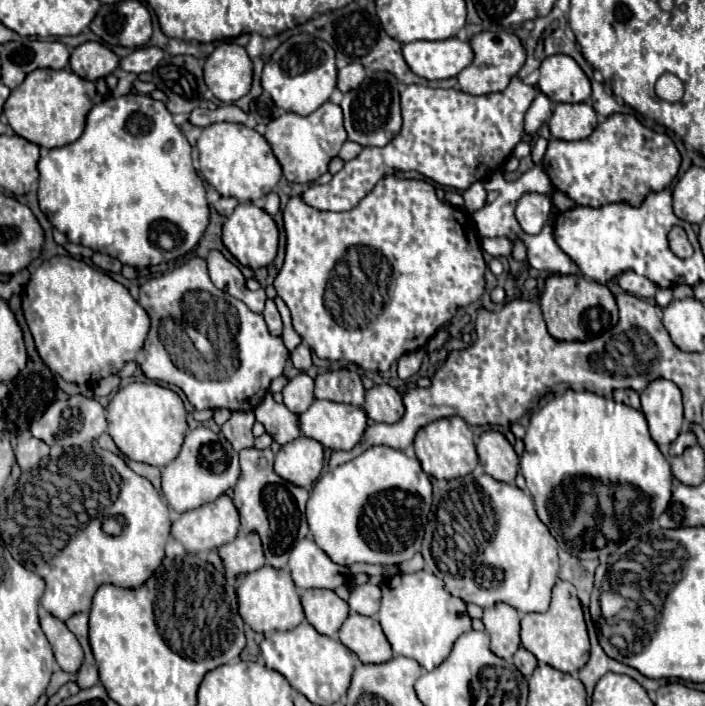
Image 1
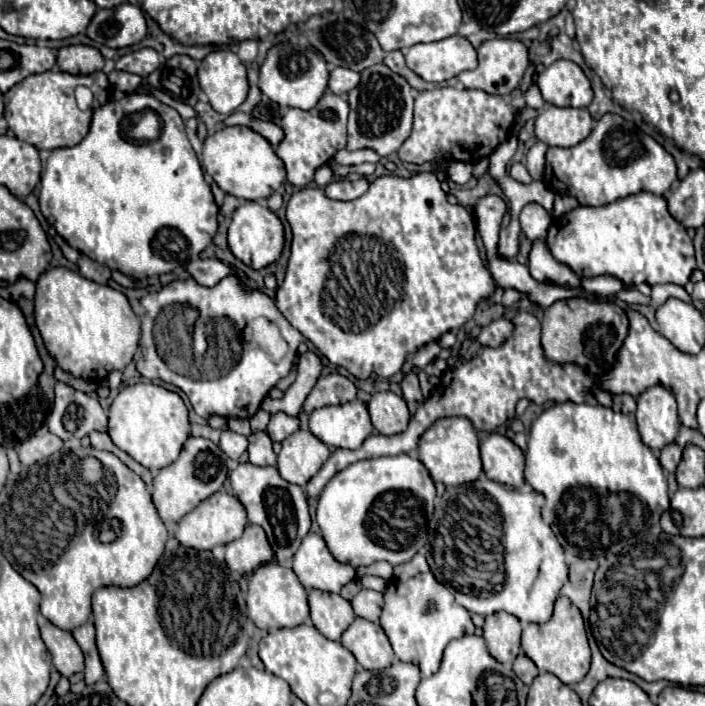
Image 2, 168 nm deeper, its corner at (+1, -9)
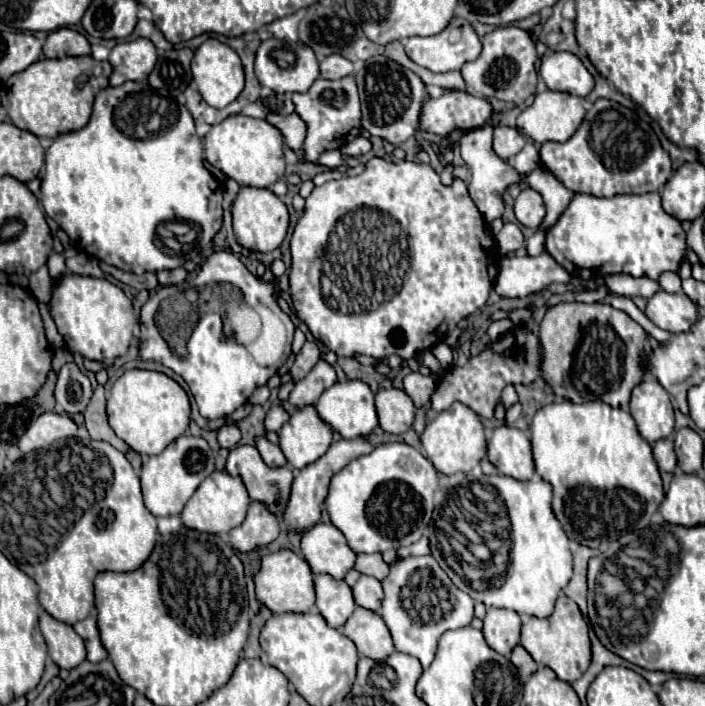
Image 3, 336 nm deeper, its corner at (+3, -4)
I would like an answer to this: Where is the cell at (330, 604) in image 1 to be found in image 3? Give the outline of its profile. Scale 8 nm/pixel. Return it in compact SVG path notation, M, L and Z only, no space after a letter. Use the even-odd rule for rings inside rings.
M315 575L315 593L317 593L317 609L323 619L333 629L341 629L345 621L355 611L355 601L351 589L345 581L335 581L329 575Z

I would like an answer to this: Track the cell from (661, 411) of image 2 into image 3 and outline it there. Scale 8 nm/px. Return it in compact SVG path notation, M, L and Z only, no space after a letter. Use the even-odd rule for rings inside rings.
M645 379L631 393L631 415L639 435L655 443L673 433L673 407L669 393L655 379Z

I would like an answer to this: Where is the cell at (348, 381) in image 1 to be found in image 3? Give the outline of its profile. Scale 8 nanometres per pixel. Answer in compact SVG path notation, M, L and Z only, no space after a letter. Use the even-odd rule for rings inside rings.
M319 361L311 373L301 379L295 389L289 395L289 403L295 407L305 407L305 405L315 405L317 399L325 389L329 389L333 383L337 383L337 373L327 361Z

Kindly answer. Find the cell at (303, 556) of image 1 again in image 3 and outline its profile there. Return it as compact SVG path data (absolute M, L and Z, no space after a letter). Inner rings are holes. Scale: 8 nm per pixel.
M317 523L303 531L301 555L315 575L327 573L333 579L343 579L357 557L345 543L343 533L331 523Z

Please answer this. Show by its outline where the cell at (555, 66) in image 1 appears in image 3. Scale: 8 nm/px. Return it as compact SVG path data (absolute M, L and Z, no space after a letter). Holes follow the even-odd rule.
M567 51L547 55L541 61L539 73L551 91L563 91L575 97L587 97L593 89L593 75L585 69L579 57Z

